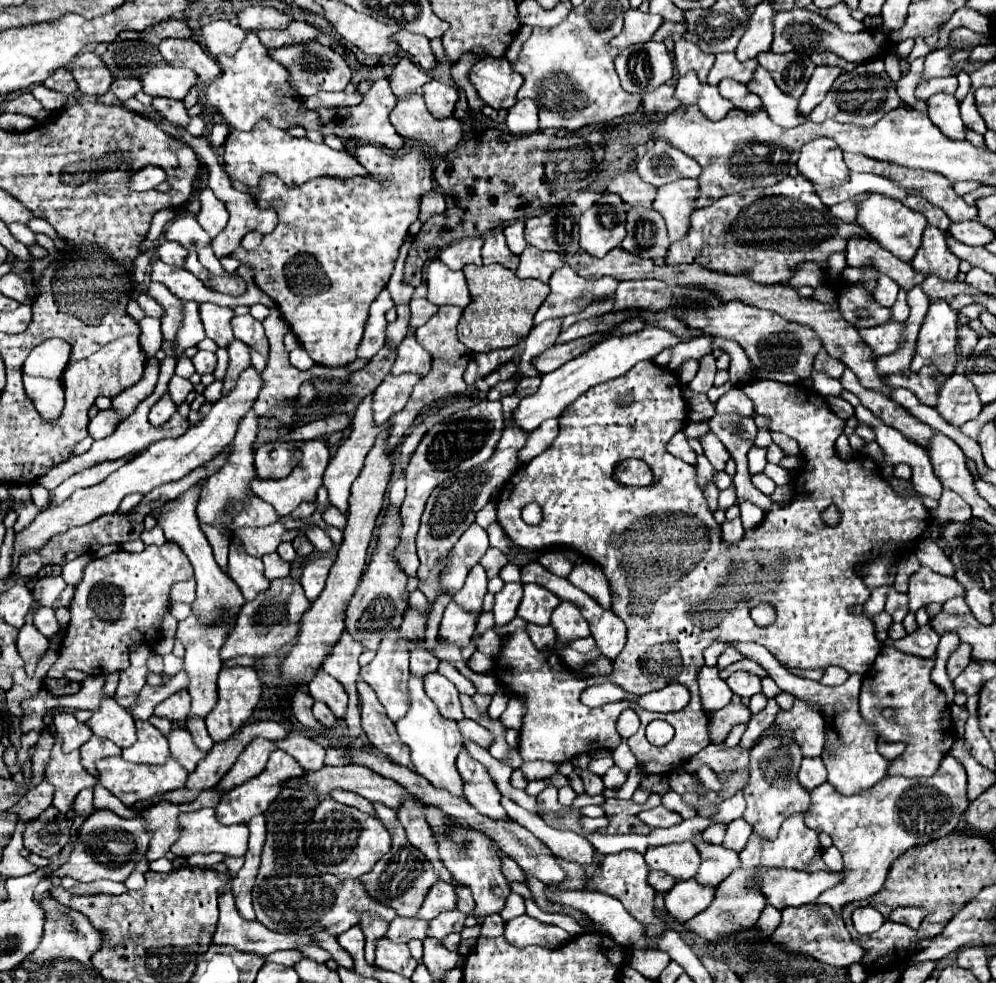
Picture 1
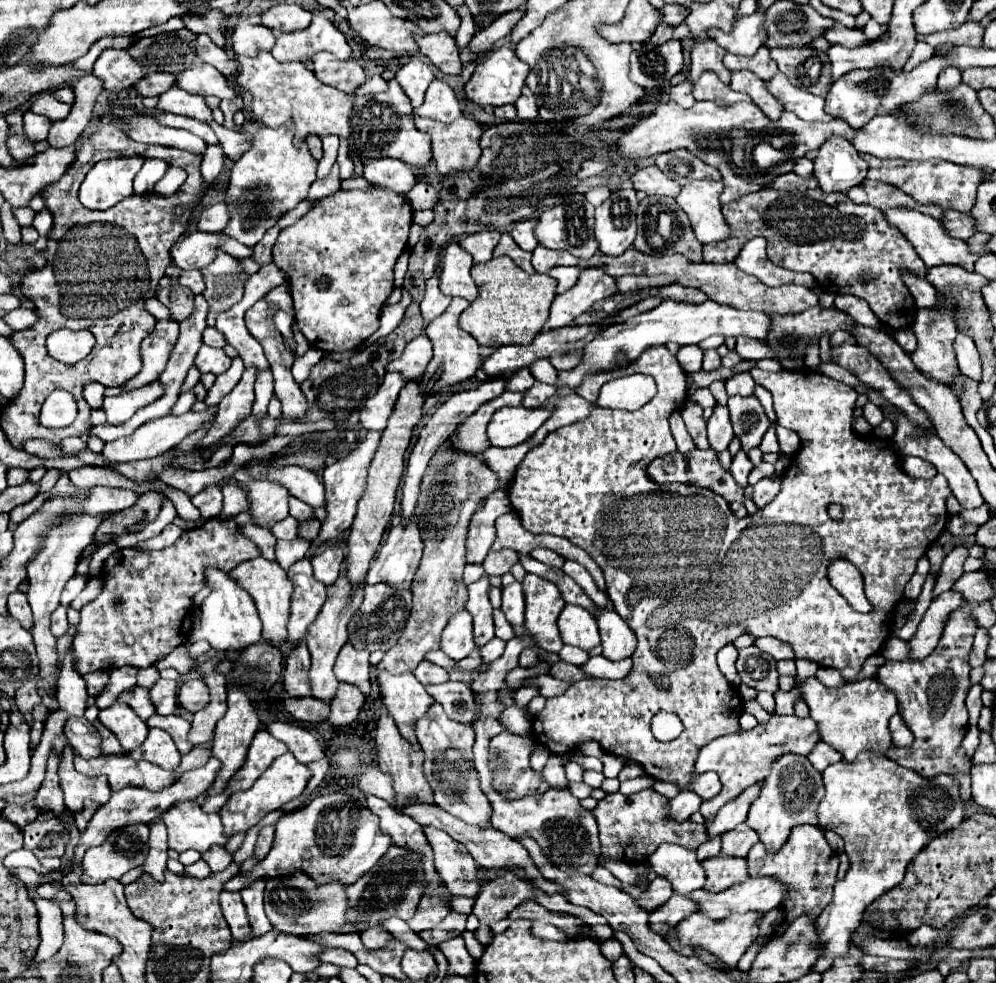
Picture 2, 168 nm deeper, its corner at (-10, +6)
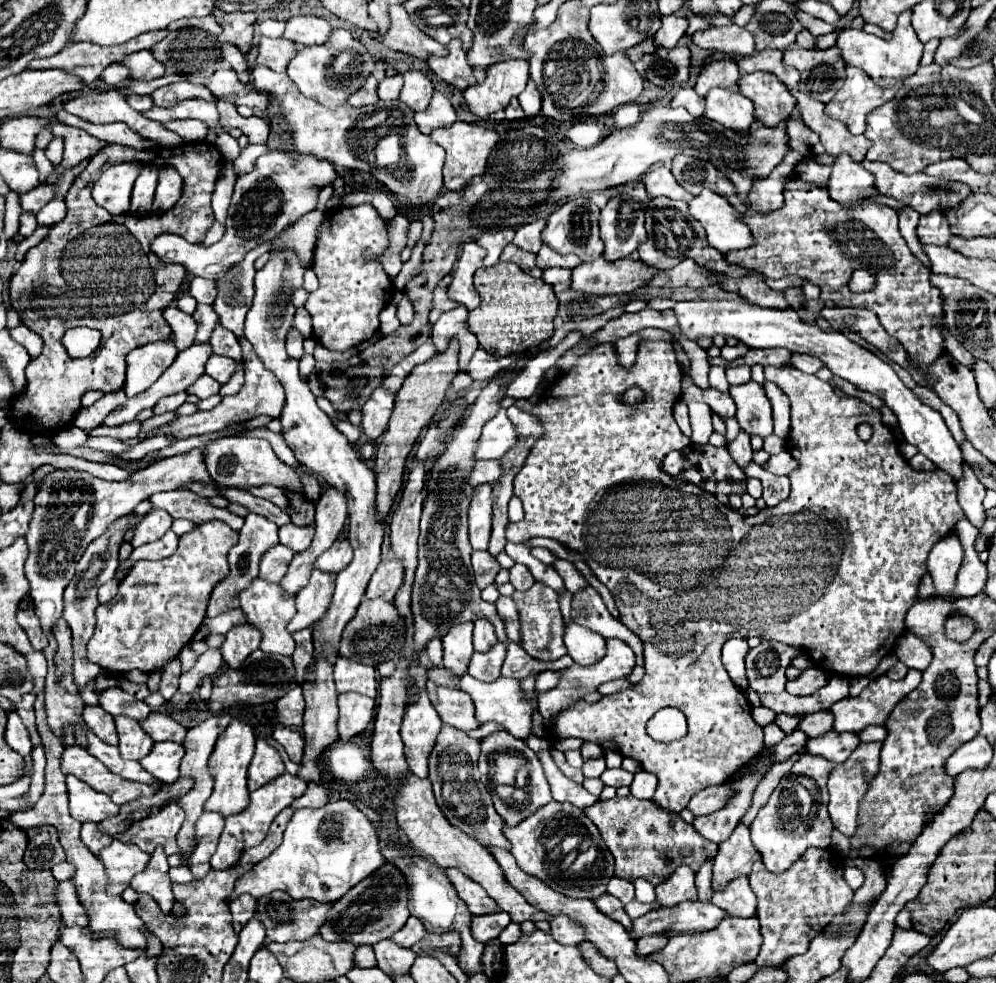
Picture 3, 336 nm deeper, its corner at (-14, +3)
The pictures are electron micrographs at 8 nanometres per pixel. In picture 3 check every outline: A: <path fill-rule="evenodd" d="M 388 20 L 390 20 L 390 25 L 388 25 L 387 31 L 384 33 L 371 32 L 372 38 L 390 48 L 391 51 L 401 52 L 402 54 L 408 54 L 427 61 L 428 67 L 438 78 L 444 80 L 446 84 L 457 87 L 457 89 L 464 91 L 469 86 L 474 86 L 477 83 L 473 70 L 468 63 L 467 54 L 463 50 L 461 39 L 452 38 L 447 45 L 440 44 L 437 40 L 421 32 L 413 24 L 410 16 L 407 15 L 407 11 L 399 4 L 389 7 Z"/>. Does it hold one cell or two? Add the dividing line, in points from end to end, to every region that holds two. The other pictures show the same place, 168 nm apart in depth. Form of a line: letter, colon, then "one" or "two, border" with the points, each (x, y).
A: two, border (446, 45), (447, 53), (445, 55), (431, 55), (427, 60)

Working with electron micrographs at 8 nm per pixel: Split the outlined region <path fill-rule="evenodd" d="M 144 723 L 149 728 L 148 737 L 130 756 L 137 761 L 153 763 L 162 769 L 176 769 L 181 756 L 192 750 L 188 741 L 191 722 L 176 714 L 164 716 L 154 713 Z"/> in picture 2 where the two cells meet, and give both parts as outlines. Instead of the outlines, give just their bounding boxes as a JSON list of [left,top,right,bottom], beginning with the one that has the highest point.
[[144,713,192,756],[130,728,182,770]]

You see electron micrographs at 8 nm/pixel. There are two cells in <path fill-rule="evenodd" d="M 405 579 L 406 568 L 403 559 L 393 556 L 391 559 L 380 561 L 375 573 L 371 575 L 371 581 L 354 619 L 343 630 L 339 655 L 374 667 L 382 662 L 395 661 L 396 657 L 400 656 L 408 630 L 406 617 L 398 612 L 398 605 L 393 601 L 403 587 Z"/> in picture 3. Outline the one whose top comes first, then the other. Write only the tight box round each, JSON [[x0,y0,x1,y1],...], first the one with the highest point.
[[364,556,406,602],[339,597,407,667]]

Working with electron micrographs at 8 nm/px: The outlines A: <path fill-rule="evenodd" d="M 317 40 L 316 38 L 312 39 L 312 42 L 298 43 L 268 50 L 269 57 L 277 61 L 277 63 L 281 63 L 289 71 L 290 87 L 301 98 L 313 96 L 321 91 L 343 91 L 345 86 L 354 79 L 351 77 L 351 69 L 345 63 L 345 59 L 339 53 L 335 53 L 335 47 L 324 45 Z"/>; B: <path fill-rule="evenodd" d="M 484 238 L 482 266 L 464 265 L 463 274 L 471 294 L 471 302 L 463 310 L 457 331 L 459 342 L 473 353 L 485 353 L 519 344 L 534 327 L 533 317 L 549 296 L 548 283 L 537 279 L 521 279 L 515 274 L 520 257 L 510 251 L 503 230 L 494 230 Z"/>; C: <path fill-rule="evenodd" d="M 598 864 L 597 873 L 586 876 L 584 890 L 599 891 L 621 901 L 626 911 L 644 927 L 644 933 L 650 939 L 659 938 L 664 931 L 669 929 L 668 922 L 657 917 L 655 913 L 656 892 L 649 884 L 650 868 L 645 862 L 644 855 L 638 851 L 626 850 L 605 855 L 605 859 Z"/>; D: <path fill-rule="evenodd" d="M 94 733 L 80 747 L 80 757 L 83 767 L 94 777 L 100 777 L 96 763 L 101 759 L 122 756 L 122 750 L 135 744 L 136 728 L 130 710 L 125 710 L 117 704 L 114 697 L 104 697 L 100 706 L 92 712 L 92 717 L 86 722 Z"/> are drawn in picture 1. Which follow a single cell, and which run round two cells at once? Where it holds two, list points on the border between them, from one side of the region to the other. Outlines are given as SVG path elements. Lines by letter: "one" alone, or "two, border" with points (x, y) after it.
A: one
B: two, border (482, 265), (497, 263), (510, 268), (514, 272)
C: one
D: two, border (94, 733), (96, 736), (114, 742), (122, 749)

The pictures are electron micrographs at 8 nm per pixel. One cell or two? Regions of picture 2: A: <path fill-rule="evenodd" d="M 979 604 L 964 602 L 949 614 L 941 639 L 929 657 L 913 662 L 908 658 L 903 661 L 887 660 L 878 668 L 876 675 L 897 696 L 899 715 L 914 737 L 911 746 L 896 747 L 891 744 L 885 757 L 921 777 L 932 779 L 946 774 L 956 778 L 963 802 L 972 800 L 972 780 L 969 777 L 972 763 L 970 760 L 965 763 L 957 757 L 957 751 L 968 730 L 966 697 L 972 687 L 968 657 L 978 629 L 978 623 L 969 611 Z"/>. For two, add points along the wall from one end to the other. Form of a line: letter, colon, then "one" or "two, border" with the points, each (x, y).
A: one

